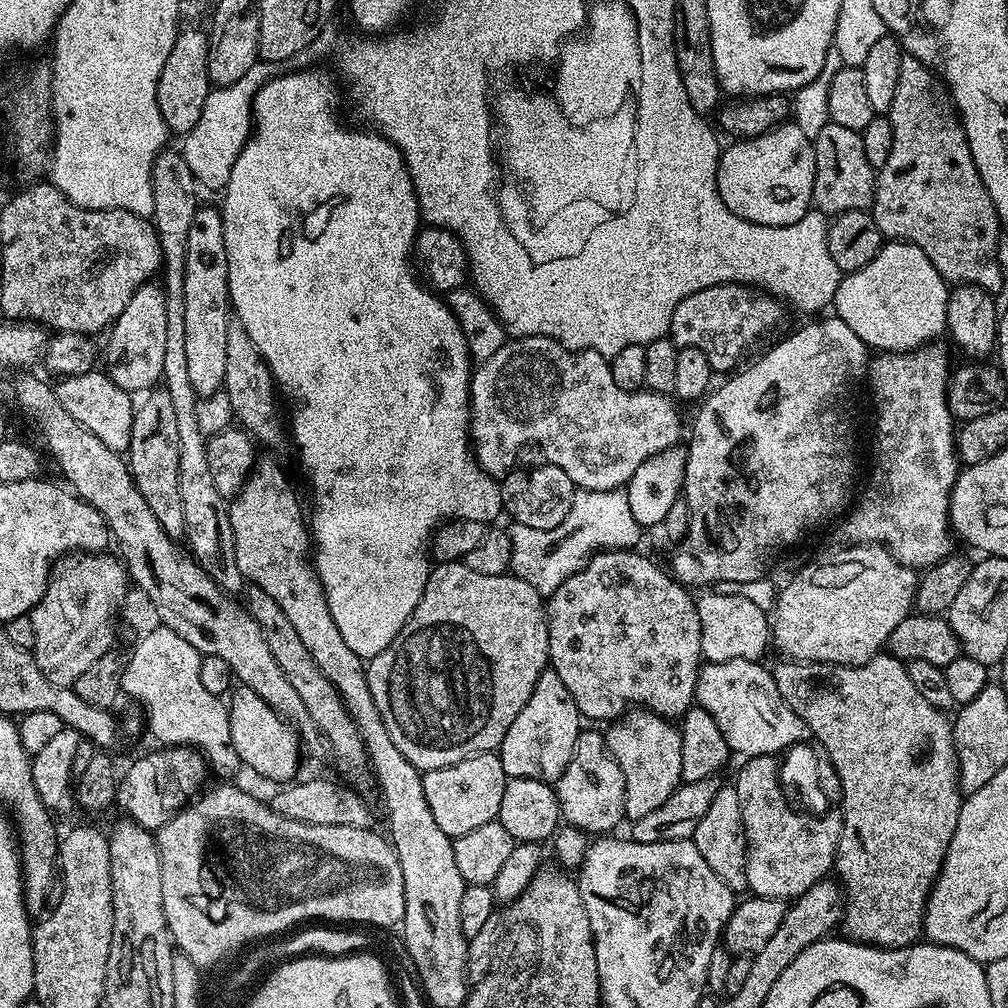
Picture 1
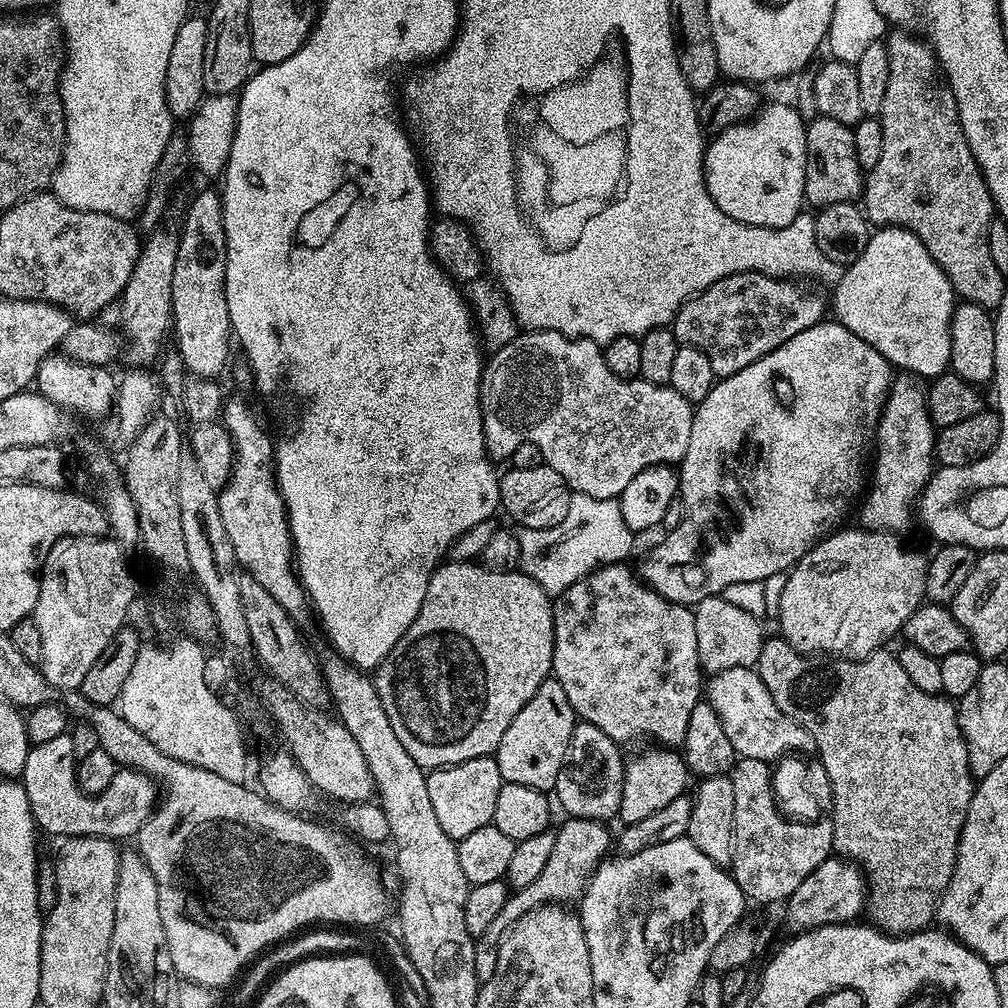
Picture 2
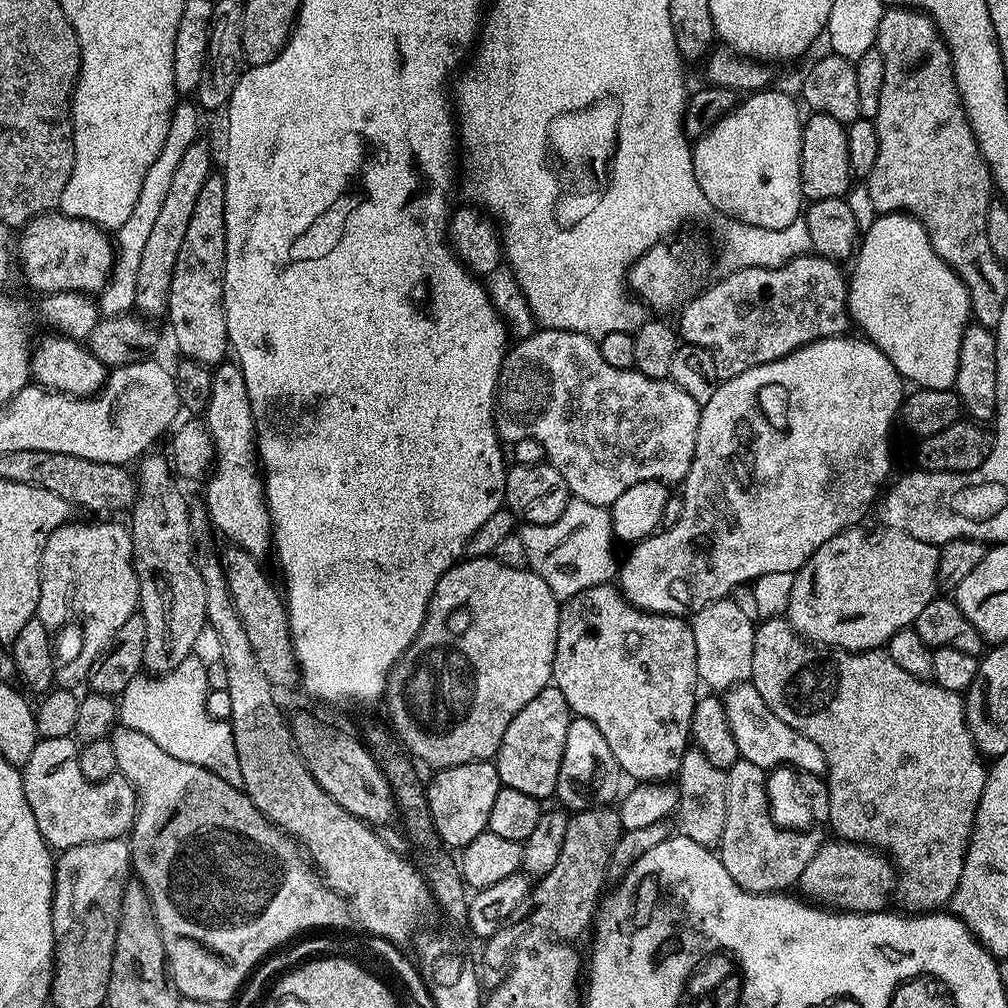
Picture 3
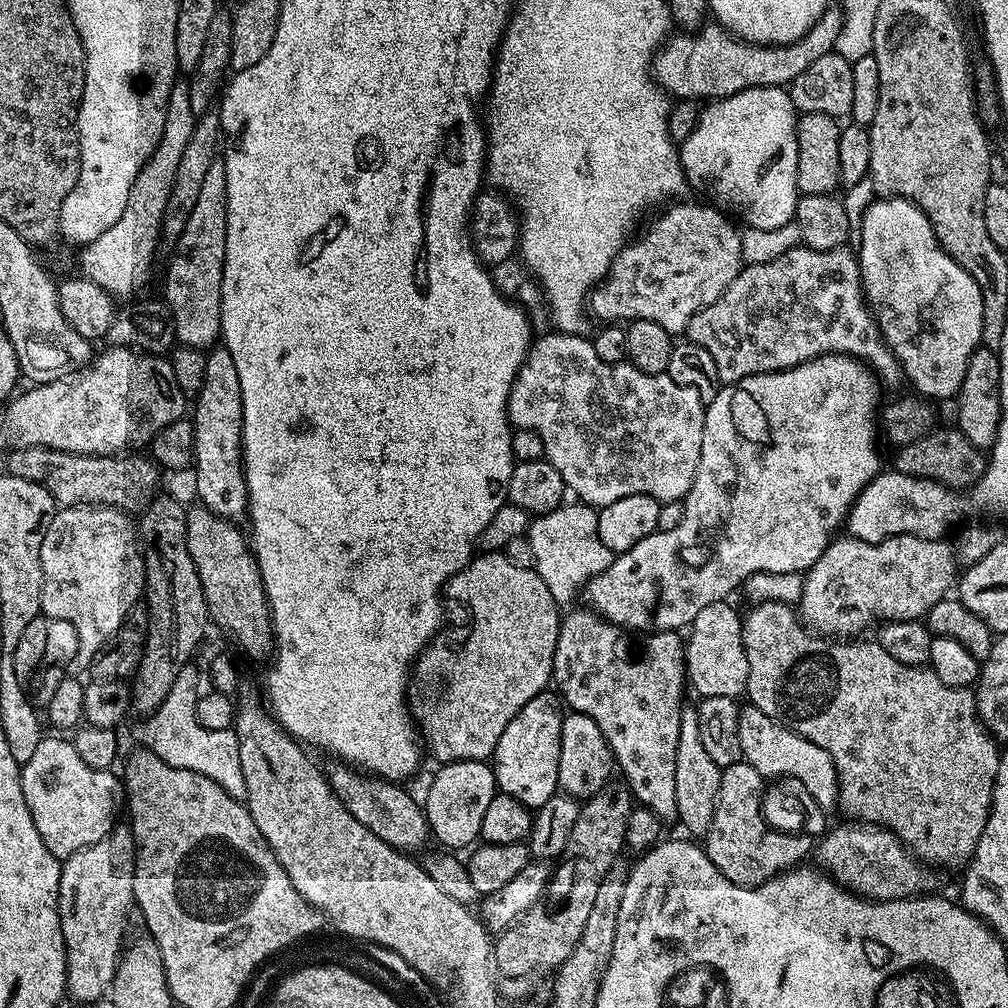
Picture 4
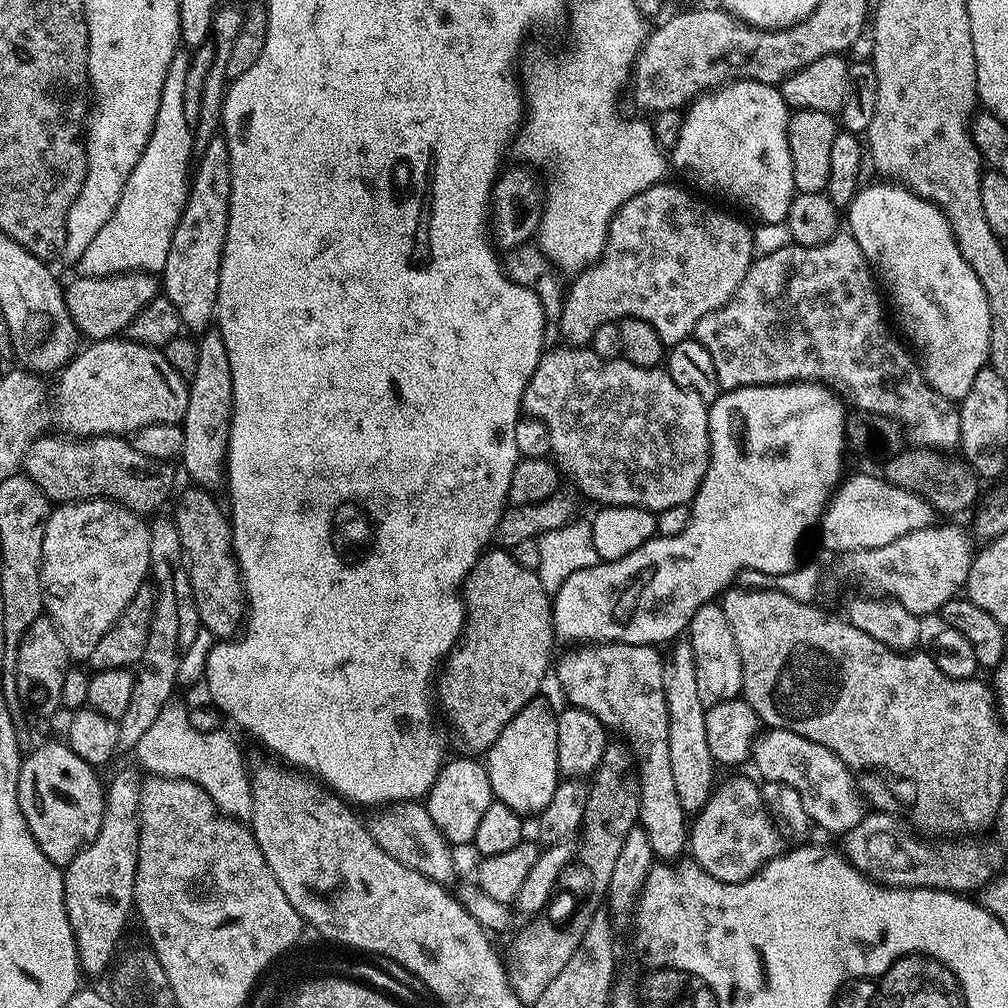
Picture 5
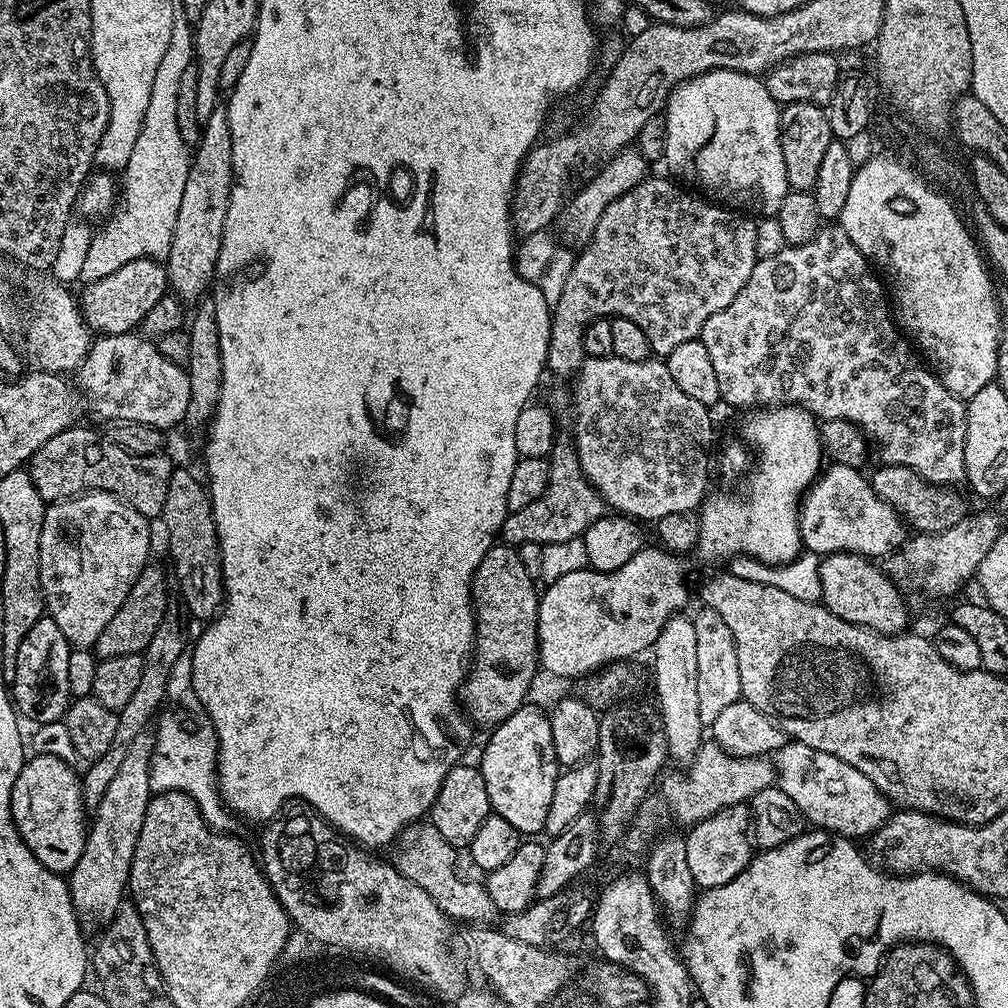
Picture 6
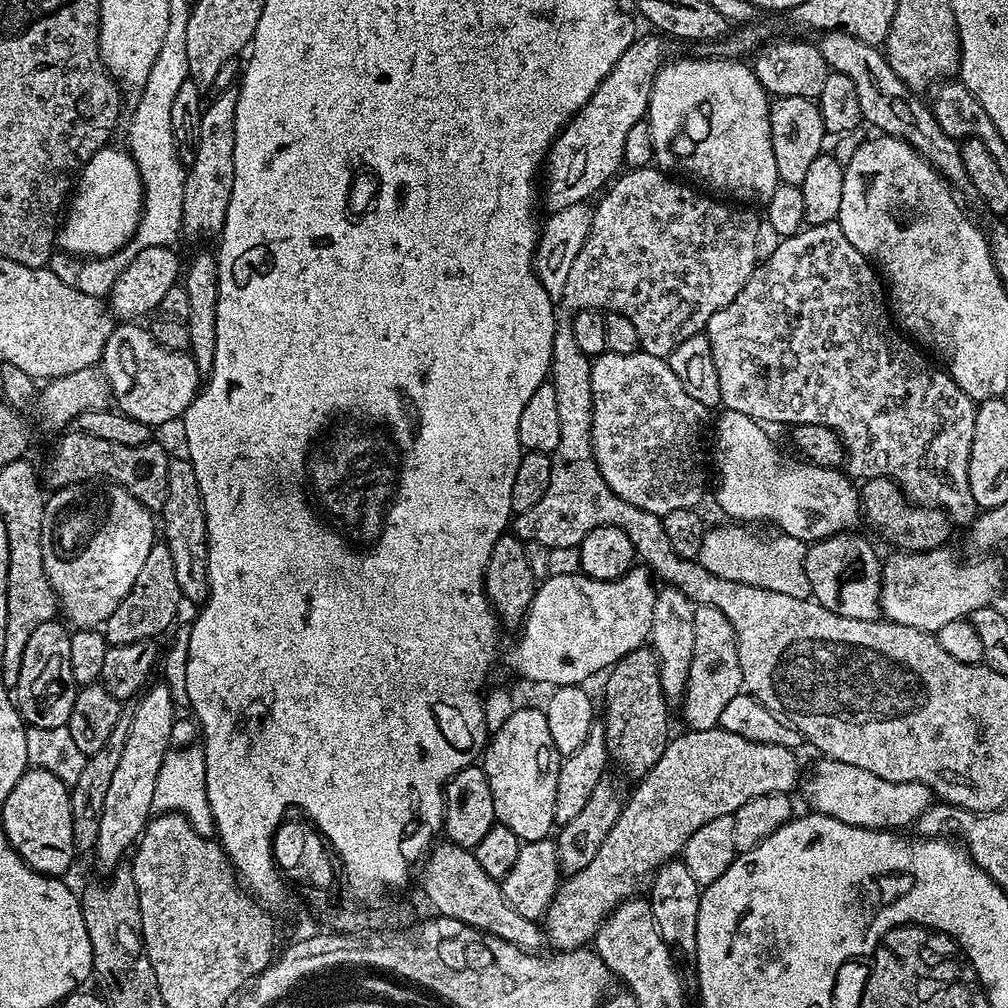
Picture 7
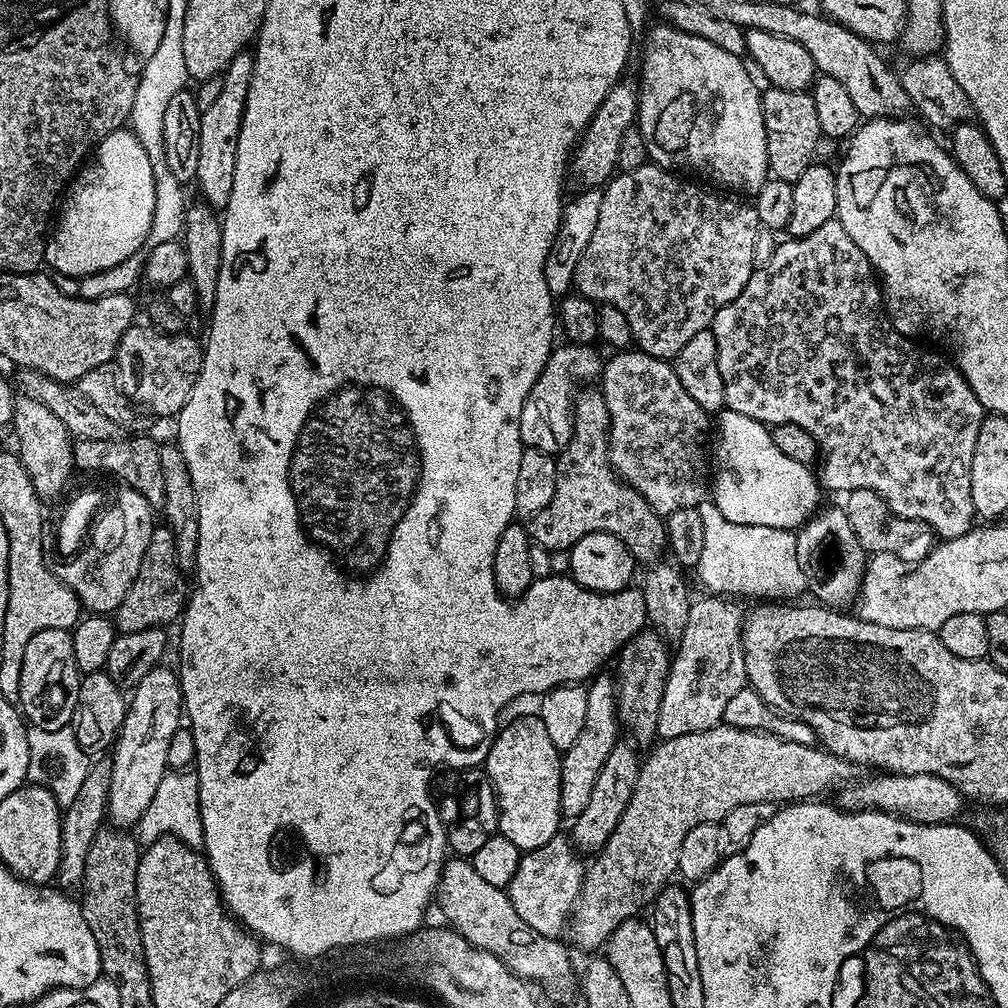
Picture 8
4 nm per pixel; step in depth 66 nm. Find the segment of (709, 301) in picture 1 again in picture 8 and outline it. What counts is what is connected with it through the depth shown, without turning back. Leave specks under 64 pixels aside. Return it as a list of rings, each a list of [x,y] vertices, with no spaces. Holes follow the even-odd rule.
[[[833,218],[830,222],[825,222],[818,226],[818,230],[814,230],[814,234],[781,239],[770,262],[759,265],[753,271],[742,294],[738,294],[734,302],[718,310],[718,314],[712,319],[710,330],[714,334],[714,342],[718,342],[718,371],[722,373],[726,407],[769,426],[802,426],[802,430],[816,439],[820,459],[818,479],[827,491],[829,488],[832,492],[847,494],[854,490],[874,490],[895,516],[926,522],[940,540],[953,540],[974,527],[977,515],[974,498],[970,498],[970,462],[974,462],[974,442],[978,442],[978,430],[984,421],[986,410],[951,359],[943,360],[938,353],[919,348],[915,339],[904,336],[892,325],[882,303],[882,288],[874,265],[866,258],[866,254],[862,254],[862,250],[858,250],[858,246],[854,246],[854,238],[846,234],[846,226],[842,226],[840,220]]]

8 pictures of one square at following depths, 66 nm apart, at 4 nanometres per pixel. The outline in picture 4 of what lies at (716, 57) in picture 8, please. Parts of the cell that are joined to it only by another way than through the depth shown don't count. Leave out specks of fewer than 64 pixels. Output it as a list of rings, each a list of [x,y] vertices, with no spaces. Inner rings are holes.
[[[783,87],[751,88],[711,101],[701,111],[700,121],[694,126],[690,138],[679,145],[680,165],[684,167],[685,181],[691,187],[693,184],[694,187],[701,188],[715,207],[731,214],[737,221],[745,220],[749,229],[773,232],[793,223],[798,199],[797,119],[797,110]]]

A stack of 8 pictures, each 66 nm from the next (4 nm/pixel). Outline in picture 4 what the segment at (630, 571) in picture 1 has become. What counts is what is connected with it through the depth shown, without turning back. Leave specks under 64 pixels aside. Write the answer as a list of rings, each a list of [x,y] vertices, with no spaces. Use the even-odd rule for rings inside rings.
[[[583,611],[572,612],[569,616],[567,613],[561,619],[552,663],[552,680],[557,684],[555,687],[571,711],[586,714],[586,718],[594,718],[598,730],[602,730],[602,738],[606,738],[610,746],[619,775],[620,772],[624,775],[621,776],[623,783],[632,792],[633,801],[641,808],[649,808],[661,822],[675,821],[674,758],[678,750],[680,714],[686,704],[685,637],[676,630],[656,630],[641,635],[644,636],[641,640],[632,640],[631,631],[610,623],[598,612]]]

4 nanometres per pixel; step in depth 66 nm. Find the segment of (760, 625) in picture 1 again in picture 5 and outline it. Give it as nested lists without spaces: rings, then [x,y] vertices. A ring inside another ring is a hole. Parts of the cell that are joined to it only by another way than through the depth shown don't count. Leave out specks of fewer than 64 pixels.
[[[713,602],[697,610],[692,621],[688,623],[686,640],[694,650],[694,666],[698,674],[698,694],[702,694],[704,705],[737,699],[744,691],[742,686],[742,658],[738,654],[738,646],[734,642],[734,630],[730,626],[730,622],[726,622],[726,614],[720,609],[719,603]]]

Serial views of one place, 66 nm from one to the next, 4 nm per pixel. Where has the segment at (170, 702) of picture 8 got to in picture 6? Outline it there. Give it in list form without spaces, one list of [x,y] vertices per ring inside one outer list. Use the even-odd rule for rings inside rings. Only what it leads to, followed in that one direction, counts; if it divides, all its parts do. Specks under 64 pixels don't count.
[[[148,734],[134,738],[130,754],[126,754],[106,794],[102,794],[102,802],[94,810],[96,821],[91,821],[82,858],[78,858],[67,877],[72,905],[81,918],[89,916],[99,922],[110,921],[120,905],[125,903],[138,834],[142,834],[142,822],[146,822],[146,806],[154,795],[150,786],[152,741],[153,737]]]

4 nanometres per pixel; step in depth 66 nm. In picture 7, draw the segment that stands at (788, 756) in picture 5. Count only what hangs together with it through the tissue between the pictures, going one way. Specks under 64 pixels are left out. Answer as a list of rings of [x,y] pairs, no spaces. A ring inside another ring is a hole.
[[[827,758],[817,759],[812,773],[802,780],[804,796],[808,799],[808,808],[813,812],[821,812],[830,818],[838,818],[838,822],[846,822],[855,828],[882,828],[885,830],[904,830],[904,827],[915,825],[922,813],[933,807],[932,791],[918,782],[886,782],[878,778],[878,774],[870,774],[870,770],[862,770],[858,766],[850,766],[846,762],[838,762]]]

